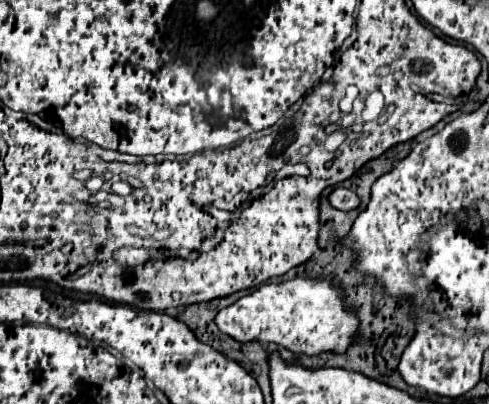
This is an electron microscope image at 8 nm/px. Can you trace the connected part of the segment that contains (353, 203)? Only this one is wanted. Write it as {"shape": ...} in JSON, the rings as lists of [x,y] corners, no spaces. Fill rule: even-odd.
{"shape":[[[335,188],[329,194],[329,202],[331,202],[331,206],[335,206],[339,210],[351,210],[351,208],[359,206],[357,194],[353,190],[349,190],[349,188]]]}

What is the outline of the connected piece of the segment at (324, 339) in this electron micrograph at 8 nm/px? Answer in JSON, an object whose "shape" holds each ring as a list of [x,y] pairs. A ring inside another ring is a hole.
{"shape":[[[295,278],[295,280],[281,282],[281,284],[263,284],[253,294],[247,294],[239,298],[237,302],[233,302],[231,306],[221,308],[215,316],[215,324],[223,334],[229,334],[237,342],[249,342],[249,340],[275,342],[283,348],[289,348],[301,354],[321,354],[325,350],[345,352],[357,332],[357,318],[345,312],[341,296],[339,296],[339,286],[331,284],[329,278],[327,280]]]}

